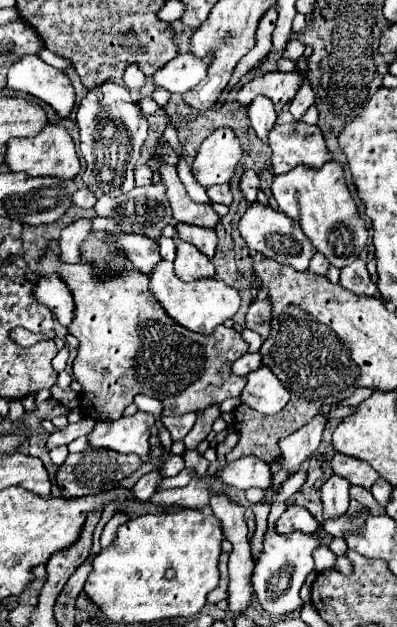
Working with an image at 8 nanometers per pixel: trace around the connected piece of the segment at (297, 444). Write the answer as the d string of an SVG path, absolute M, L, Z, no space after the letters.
M315 415L311 423L307 423L305 427L301 427L297 433L281 439L279 447L281 447L281 469L277 473L273 473L273 481L271 487L265 489L263 495L263 503L271 505L281 489L283 483L291 477L293 469L299 469L309 457L313 457L313 453L317 451L319 443L321 443L321 433L325 427L325 417L323 415Z

